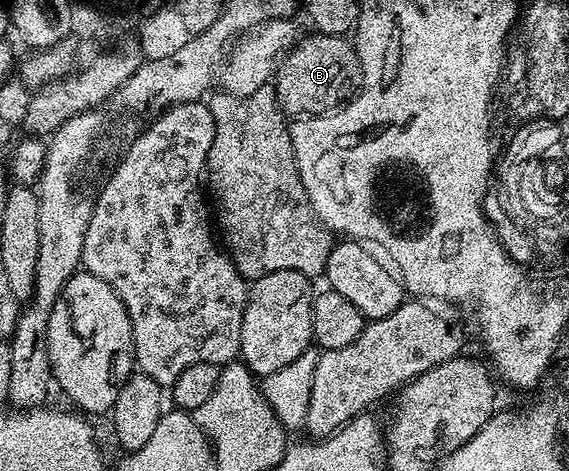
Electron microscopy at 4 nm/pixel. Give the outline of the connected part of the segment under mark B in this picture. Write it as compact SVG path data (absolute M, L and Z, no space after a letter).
M303 33L289 51L282 55L272 79L278 109L286 116L331 113L354 97L362 80L358 53L345 37L309 33Z

